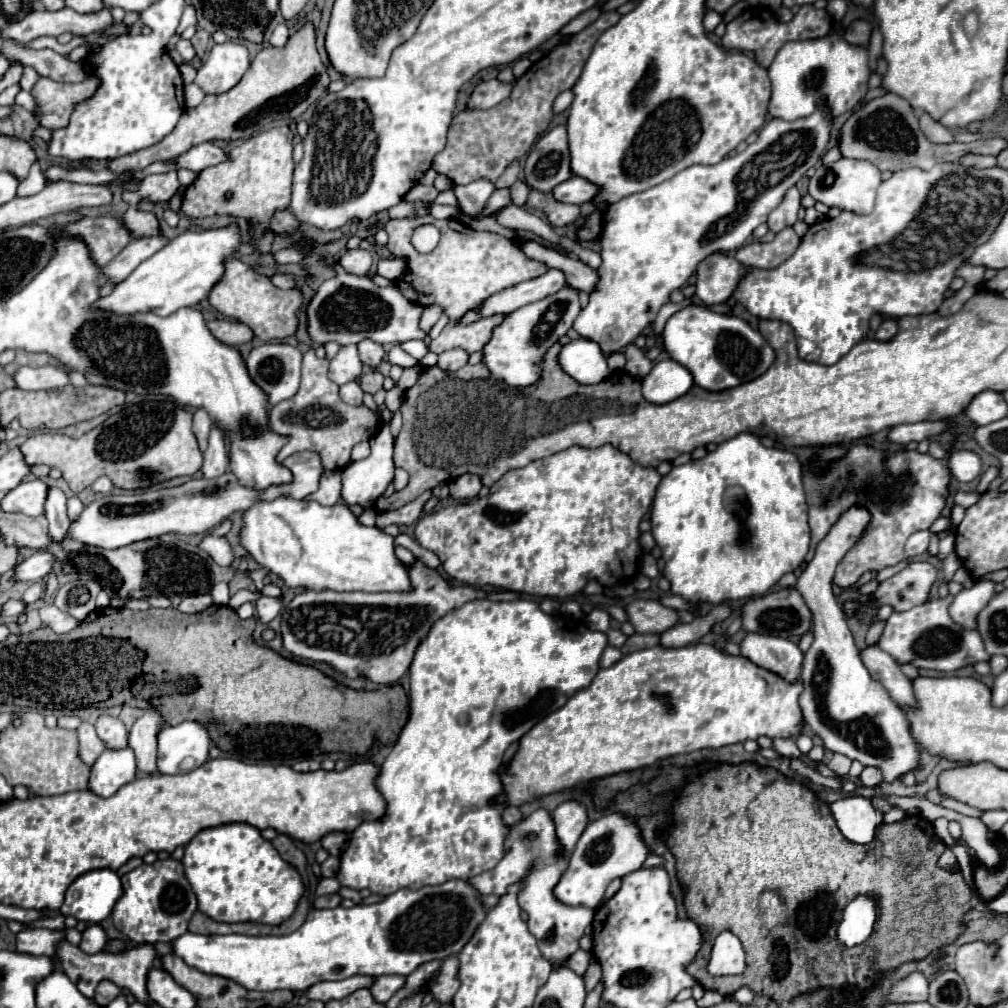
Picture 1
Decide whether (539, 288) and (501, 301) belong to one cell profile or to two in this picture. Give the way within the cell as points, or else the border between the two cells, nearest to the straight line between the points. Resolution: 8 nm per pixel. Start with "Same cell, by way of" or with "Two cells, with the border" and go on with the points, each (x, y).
Same cell, by way of (525, 297)

